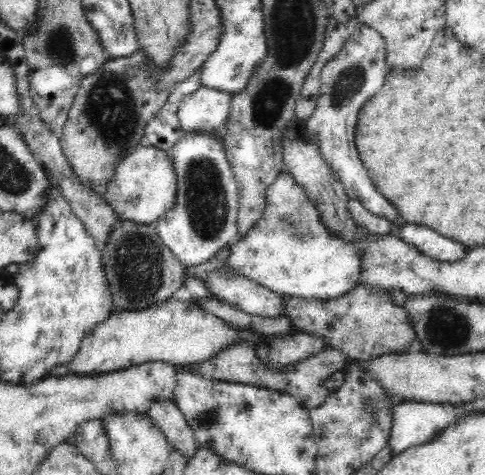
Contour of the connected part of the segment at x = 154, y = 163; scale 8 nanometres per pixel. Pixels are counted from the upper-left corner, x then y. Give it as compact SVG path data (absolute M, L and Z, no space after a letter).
M138 144L118 160L114 175L106 184L104 198L119 215L119 219L154 224L174 205L176 192L176 172L166 153L154 146Z

